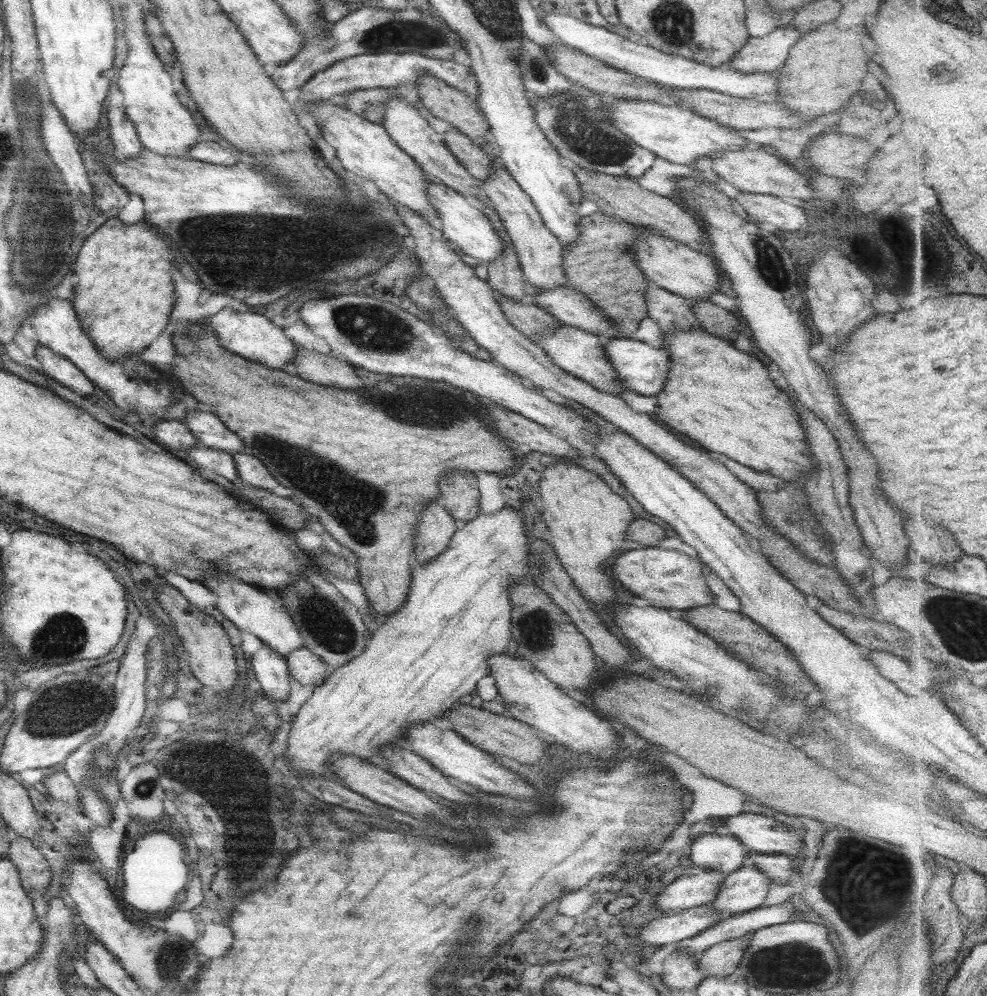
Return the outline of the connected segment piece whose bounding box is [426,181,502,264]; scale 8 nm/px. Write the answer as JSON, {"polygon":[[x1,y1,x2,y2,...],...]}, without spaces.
{"polygon":[[430,181,426,186,426,195,440,221,440,231,443,233,443,238,448,243,457,246,464,256,477,259,479,264,486,264,501,258,502,244,500,238,498,234,495,234,485,213,474,202,469,201,452,188,433,181]]}

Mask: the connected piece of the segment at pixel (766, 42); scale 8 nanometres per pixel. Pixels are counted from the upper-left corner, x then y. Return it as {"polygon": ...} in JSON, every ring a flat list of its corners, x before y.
{"polygon":[[790,24,776,26,763,36,749,37,727,64,741,74,776,71,783,66,789,48,800,36]]}

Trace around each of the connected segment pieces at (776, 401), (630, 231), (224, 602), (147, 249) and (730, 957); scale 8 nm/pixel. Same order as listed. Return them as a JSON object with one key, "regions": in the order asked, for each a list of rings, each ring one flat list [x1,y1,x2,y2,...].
{"regions":[[[708,300,690,302,692,314,699,322,697,330,672,330,663,333,662,348,668,354,668,371,663,390,654,394,657,403,656,415,665,426,685,434,707,452,722,454,743,466,757,472,783,478,785,482,801,478,811,470,807,448,803,442,803,430,793,409,792,398,785,390,775,387,767,377,766,366,757,355,737,350,730,342,730,336,740,324,733,312,711,304]],[[600,211,579,217,576,222,576,237,564,247,563,277,569,289,575,290,604,313,621,338,629,338,646,317,645,284,643,273,633,261,630,246,639,234,635,225,613,220]],[[211,573,207,575,202,584,210,590,215,597,215,608,227,618,231,624,234,624,239,631,243,631,256,636,263,645,285,658,292,650,302,646,302,640,298,628,291,620,291,616,282,605,277,594,273,592,249,586,228,574]],[[115,218,99,226,79,248,73,272,77,276,77,286,73,290,73,310,77,315,79,327,96,346,103,358,117,360,124,355,141,354,153,338,163,330,169,320,169,310,173,306,173,284,171,284,171,254,167,246,157,236,155,230,149,230,149,224,140,220,131,226,121,226]],[[750,933,733,940,714,944,704,950,697,958,696,965,704,977,713,976,723,978,738,970,745,939]]]}

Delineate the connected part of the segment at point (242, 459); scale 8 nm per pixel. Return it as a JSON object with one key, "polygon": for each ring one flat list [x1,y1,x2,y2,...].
{"polygon":[[233,453,237,481,255,486,257,489,271,491,278,482,270,475,263,463,254,456,245,453]]}

